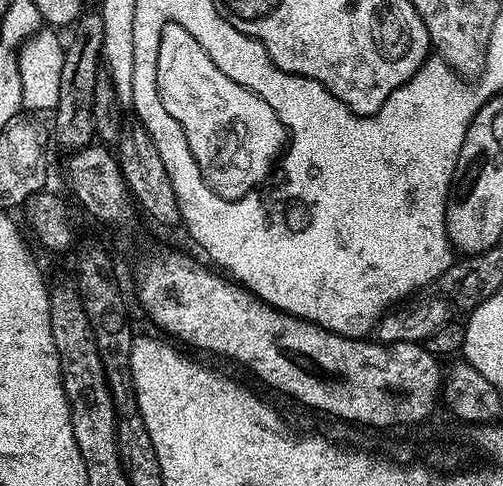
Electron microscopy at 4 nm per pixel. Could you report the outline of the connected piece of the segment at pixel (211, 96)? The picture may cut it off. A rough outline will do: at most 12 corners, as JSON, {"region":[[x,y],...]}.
{"region":[[182,24],[162,28],[156,83],[202,176],[241,198],[286,142]]}

